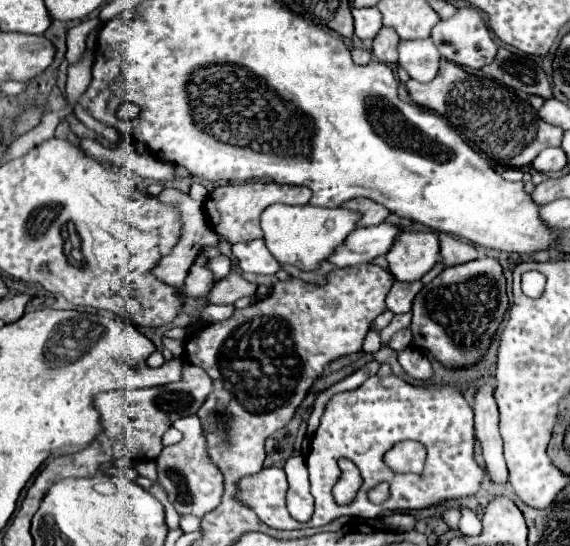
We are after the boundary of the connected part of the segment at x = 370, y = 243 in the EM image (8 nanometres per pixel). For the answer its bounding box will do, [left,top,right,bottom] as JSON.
[328,224,400,268]

